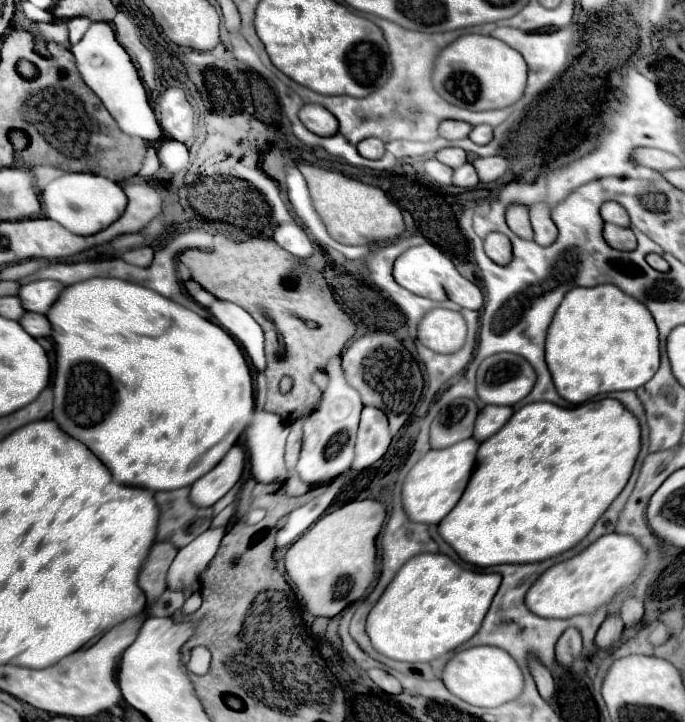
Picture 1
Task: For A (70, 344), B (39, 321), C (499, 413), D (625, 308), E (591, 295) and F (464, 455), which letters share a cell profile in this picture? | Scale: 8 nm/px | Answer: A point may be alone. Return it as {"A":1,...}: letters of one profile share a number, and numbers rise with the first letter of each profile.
{"A":1,"B":2,"C":3,"D":4,"E":4,"F":5}

